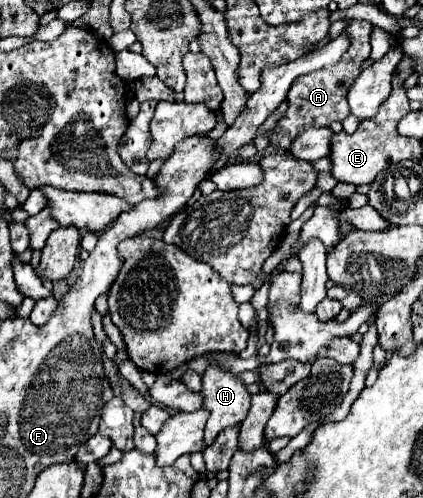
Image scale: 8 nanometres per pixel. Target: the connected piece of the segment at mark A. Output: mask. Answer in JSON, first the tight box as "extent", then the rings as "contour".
{"extent":[270,21,372,151],"contour":[[[350,21],[346,27],[346,33],[352,39],[350,49],[344,53],[340,63],[318,69],[312,73],[306,73],[294,81],[288,95],[288,111],[284,119],[280,119],[278,127],[270,133],[270,147],[286,151],[290,145],[290,139],[294,139],[298,133],[302,133],[308,127],[330,127],[334,121],[344,121],[350,115],[350,107],[346,101],[348,89],[352,87],[354,79],[362,73],[362,63],[370,57],[370,29],[372,23],[368,21]]]}

